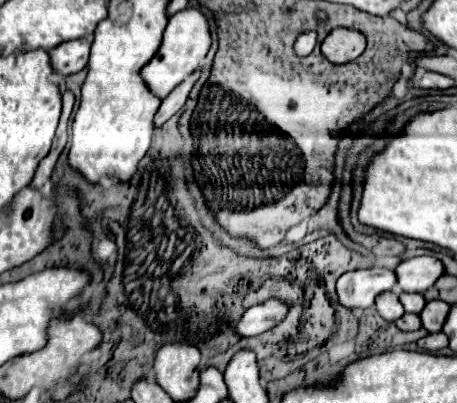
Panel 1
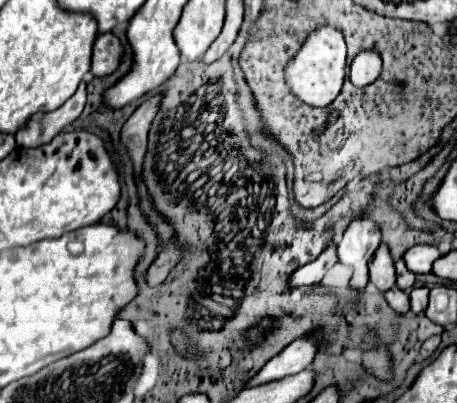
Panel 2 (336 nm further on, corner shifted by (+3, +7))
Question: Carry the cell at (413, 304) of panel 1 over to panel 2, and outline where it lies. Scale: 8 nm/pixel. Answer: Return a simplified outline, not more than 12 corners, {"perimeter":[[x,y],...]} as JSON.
{"perimeter":[[403,258],[397,266],[397,286],[409,292],[415,284],[415,274],[407,270]]}

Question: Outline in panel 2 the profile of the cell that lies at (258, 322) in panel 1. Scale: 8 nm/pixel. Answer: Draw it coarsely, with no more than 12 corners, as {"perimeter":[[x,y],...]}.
{"perimeter":[[329,240],[319,258],[293,272],[289,286],[313,286],[337,262],[337,242]]}

